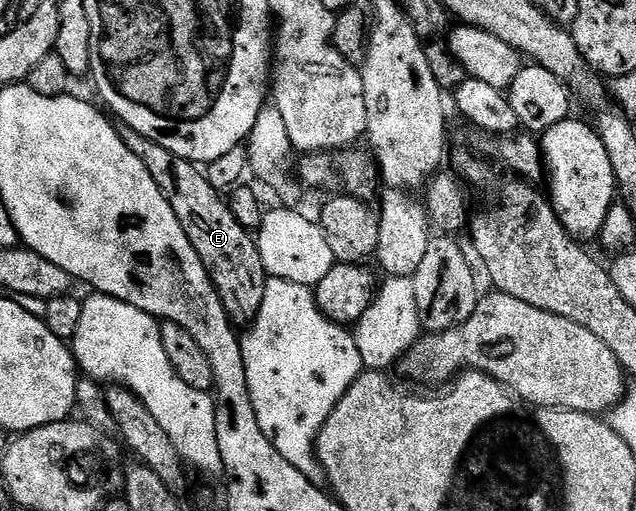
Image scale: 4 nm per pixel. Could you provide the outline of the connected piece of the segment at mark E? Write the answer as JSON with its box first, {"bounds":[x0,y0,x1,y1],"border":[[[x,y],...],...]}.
{"bounds":[121,127,268,326],"border":[[[123,127],[121,134],[128,150],[132,150],[132,154],[144,162],[156,186],[160,186],[184,234],[188,234],[196,254],[200,254],[206,263],[231,320],[238,326],[249,325],[258,317],[268,279],[257,239],[252,235],[251,229],[245,228],[236,220],[223,193],[212,188],[205,171],[199,165],[172,154],[172,150],[164,150],[164,146],[136,134],[136,130],[131,128]]]}

